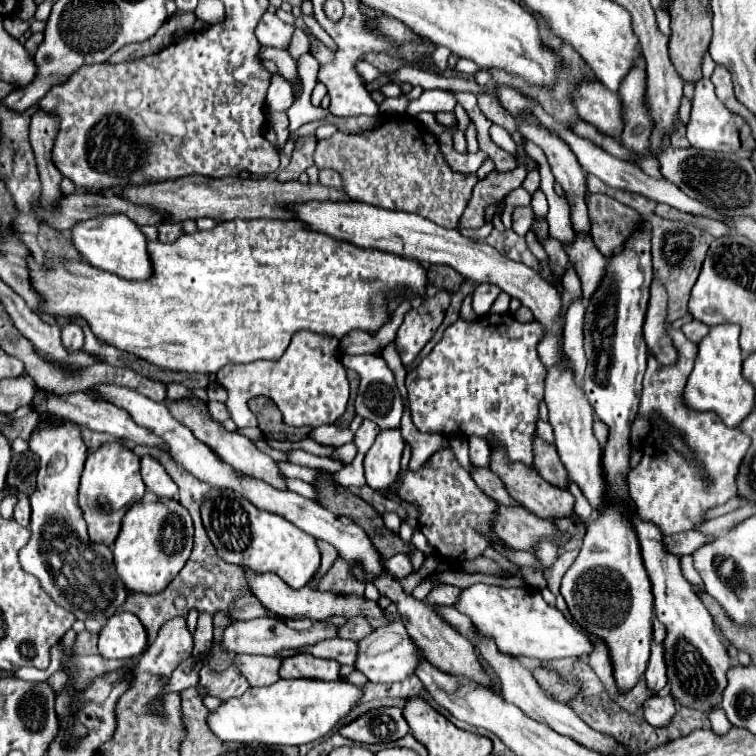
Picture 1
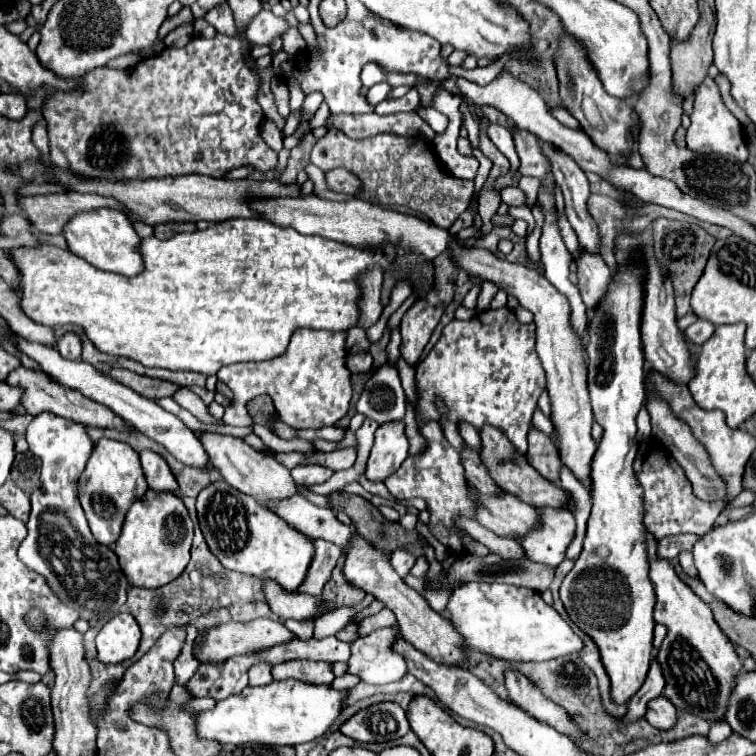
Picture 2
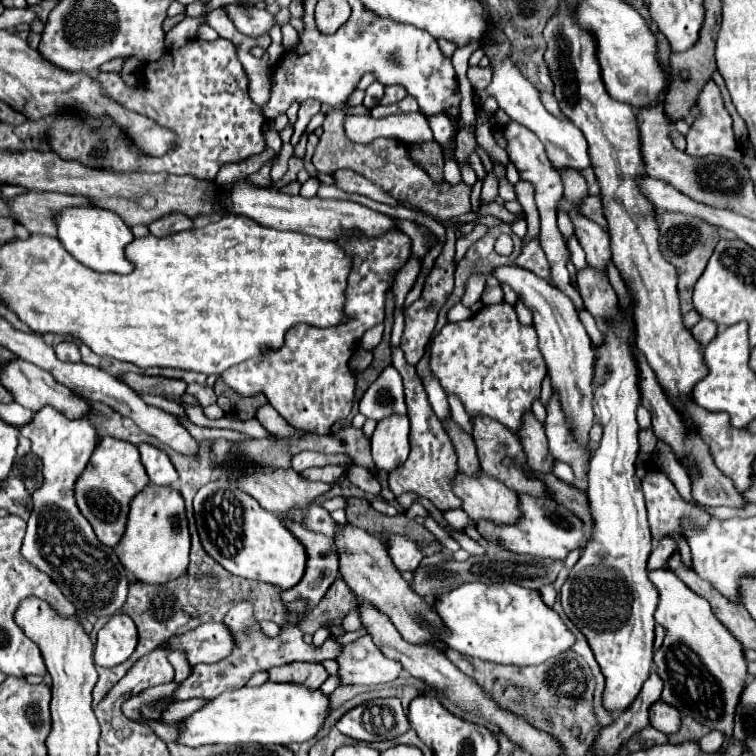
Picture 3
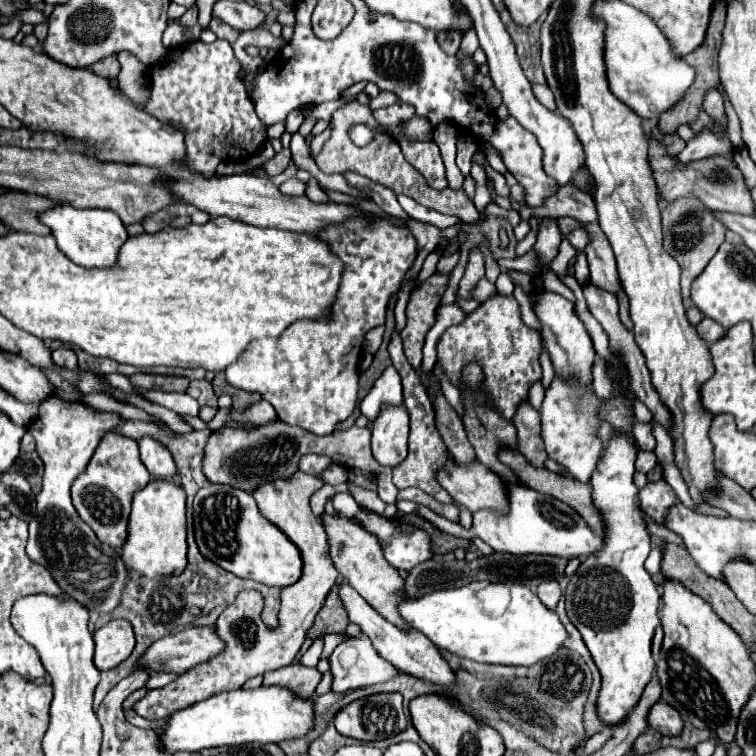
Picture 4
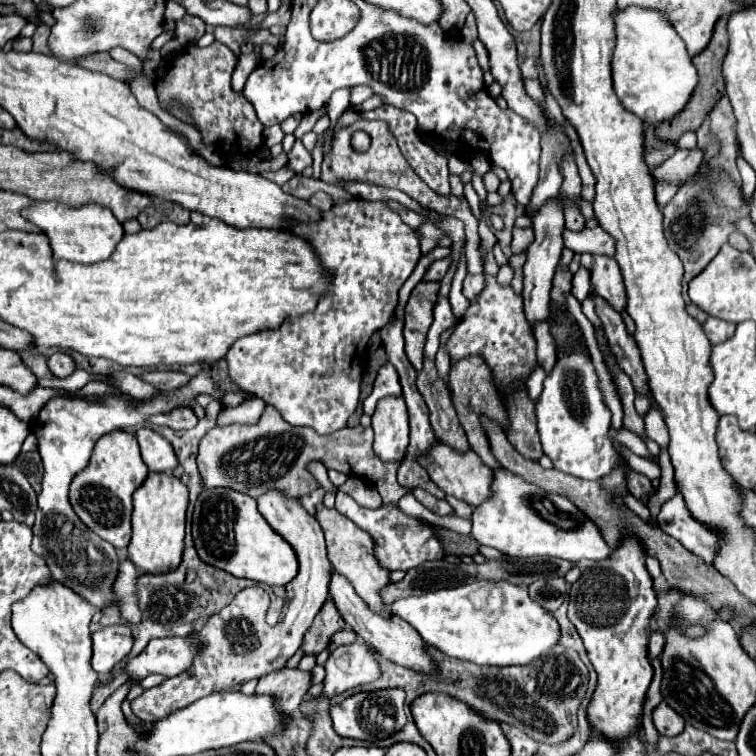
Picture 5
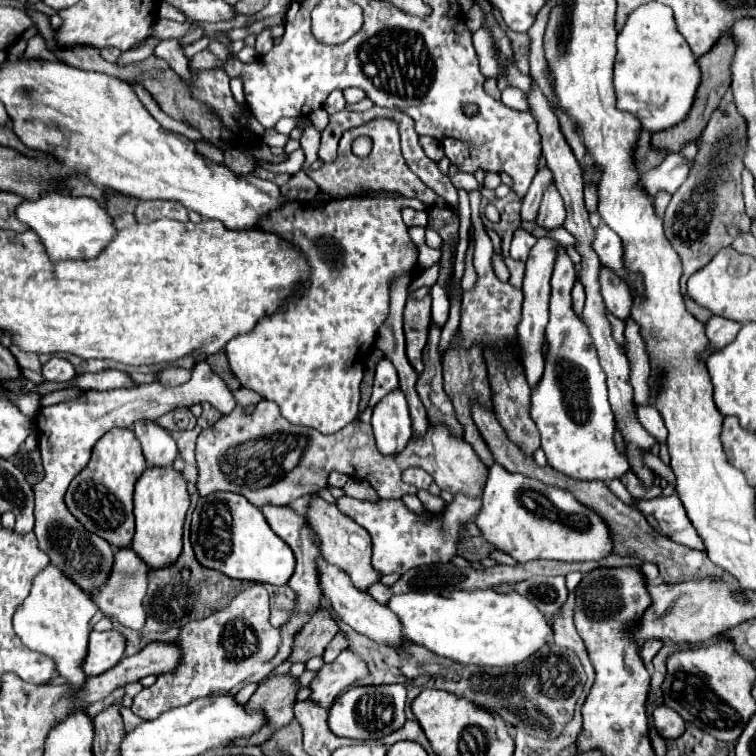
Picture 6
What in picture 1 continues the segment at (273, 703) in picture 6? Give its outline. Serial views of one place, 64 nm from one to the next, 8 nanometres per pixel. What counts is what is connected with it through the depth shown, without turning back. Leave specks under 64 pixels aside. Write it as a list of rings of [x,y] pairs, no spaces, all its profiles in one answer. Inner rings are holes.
[[[296,654],[282,660],[278,670],[280,678],[324,678],[326,682],[340,678],[338,674],[340,664],[334,660],[314,658],[310,654]]]

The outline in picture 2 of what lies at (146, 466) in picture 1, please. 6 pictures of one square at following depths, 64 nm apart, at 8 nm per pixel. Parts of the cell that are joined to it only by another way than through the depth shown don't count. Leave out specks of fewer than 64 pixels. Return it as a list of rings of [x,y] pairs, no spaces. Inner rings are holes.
[[[142,450],[140,452],[140,460],[142,460],[142,468],[144,468],[144,474],[146,474],[146,480],[148,480],[148,486],[152,490],[164,490],[164,492],[176,492],[178,484],[176,484],[176,478],[168,466],[168,462],[152,452],[152,450]]]

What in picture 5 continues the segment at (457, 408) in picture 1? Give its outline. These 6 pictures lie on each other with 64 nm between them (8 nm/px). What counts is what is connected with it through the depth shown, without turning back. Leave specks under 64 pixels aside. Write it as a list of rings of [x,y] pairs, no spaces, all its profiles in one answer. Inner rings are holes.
[[[484,272],[484,278],[484,290],[476,300],[470,300],[468,310],[448,340],[448,354],[452,362],[470,354],[482,354],[486,364],[492,368],[494,384],[512,384],[516,380],[526,382],[536,366],[536,340],[522,310],[522,296],[510,286],[500,286],[496,276]]]

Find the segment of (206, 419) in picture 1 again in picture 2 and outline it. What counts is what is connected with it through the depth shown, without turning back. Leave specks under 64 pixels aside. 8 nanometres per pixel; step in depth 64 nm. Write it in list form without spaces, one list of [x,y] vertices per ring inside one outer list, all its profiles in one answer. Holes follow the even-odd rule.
[[[202,432],[200,440],[202,440],[204,450],[208,452],[214,468],[220,472],[220,476],[230,486],[234,486],[236,490],[256,498],[260,504],[266,506],[270,500],[284,500],[284,498],[300,494],[298,484],[294,482],[294,478],[290,476],[290,470],[286,466],[282,466],[274,458],[268,458],[268,456],[260,454],[258,450],[248,446],[242,438],[216,434],[216,432]]]

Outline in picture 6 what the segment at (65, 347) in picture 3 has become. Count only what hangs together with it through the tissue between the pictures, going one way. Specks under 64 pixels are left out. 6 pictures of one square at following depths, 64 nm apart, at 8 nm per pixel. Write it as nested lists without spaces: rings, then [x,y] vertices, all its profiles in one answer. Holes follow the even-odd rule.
[[[52,356],[44,366],[42,366],[42,376],[46,382],[68,382],[74,378],[74,368],[68,360]]]

